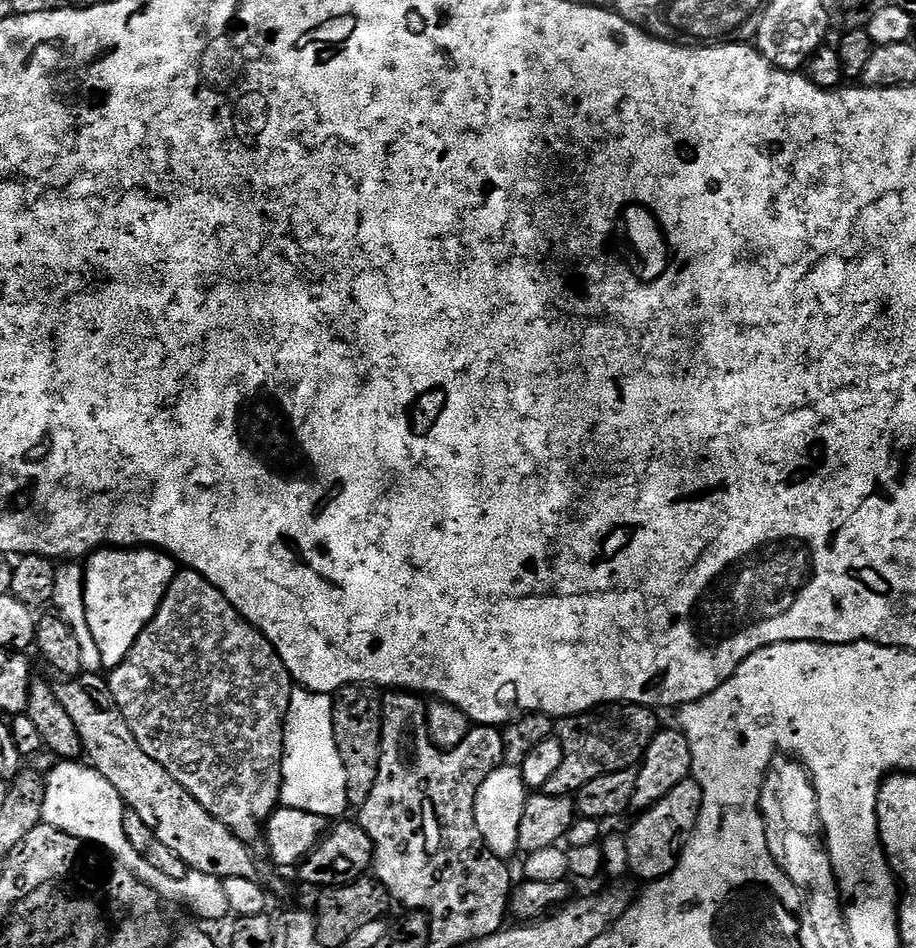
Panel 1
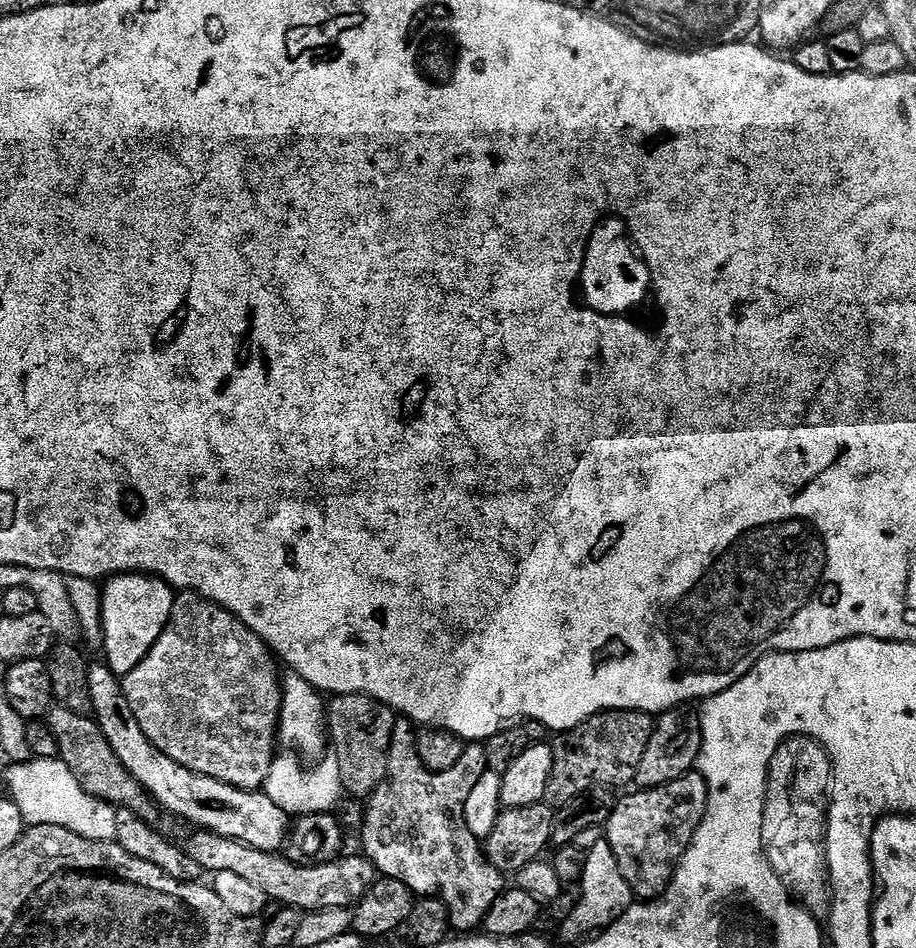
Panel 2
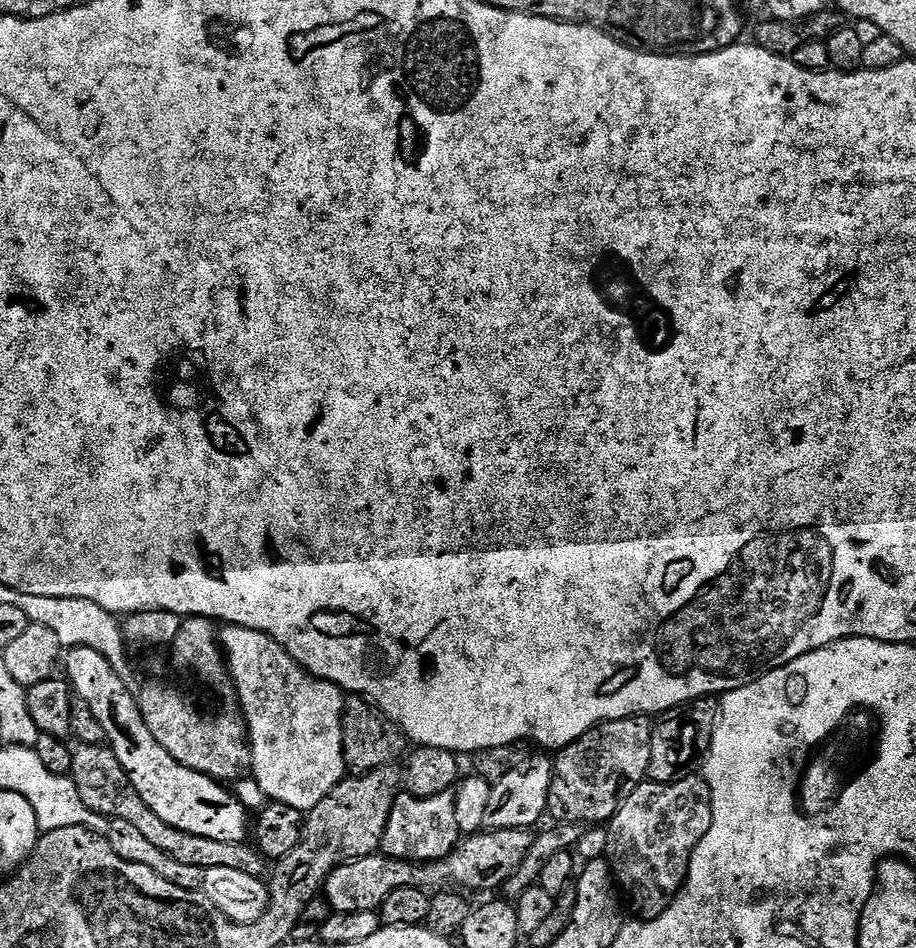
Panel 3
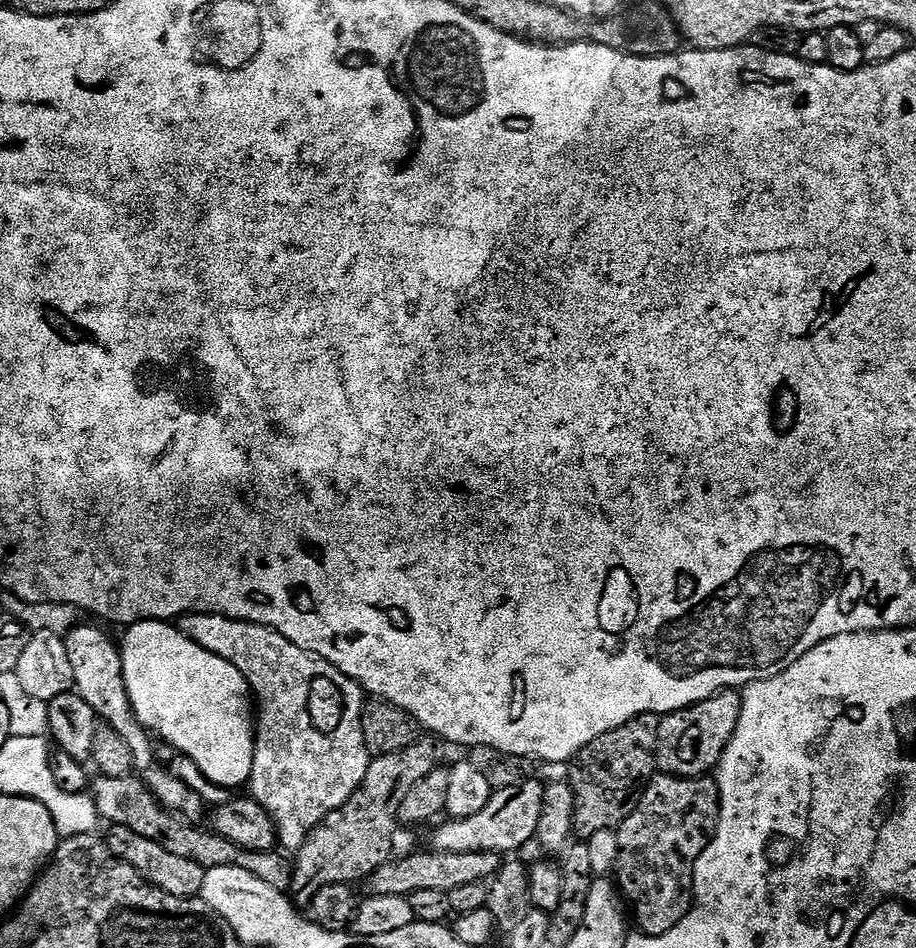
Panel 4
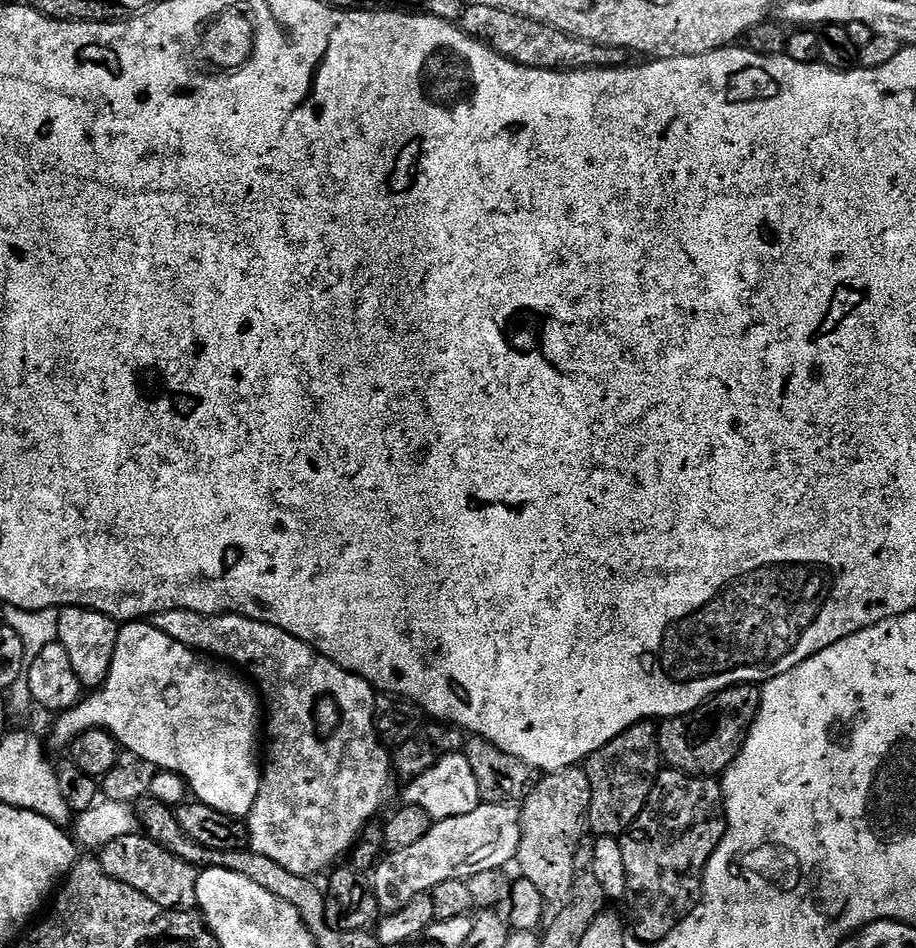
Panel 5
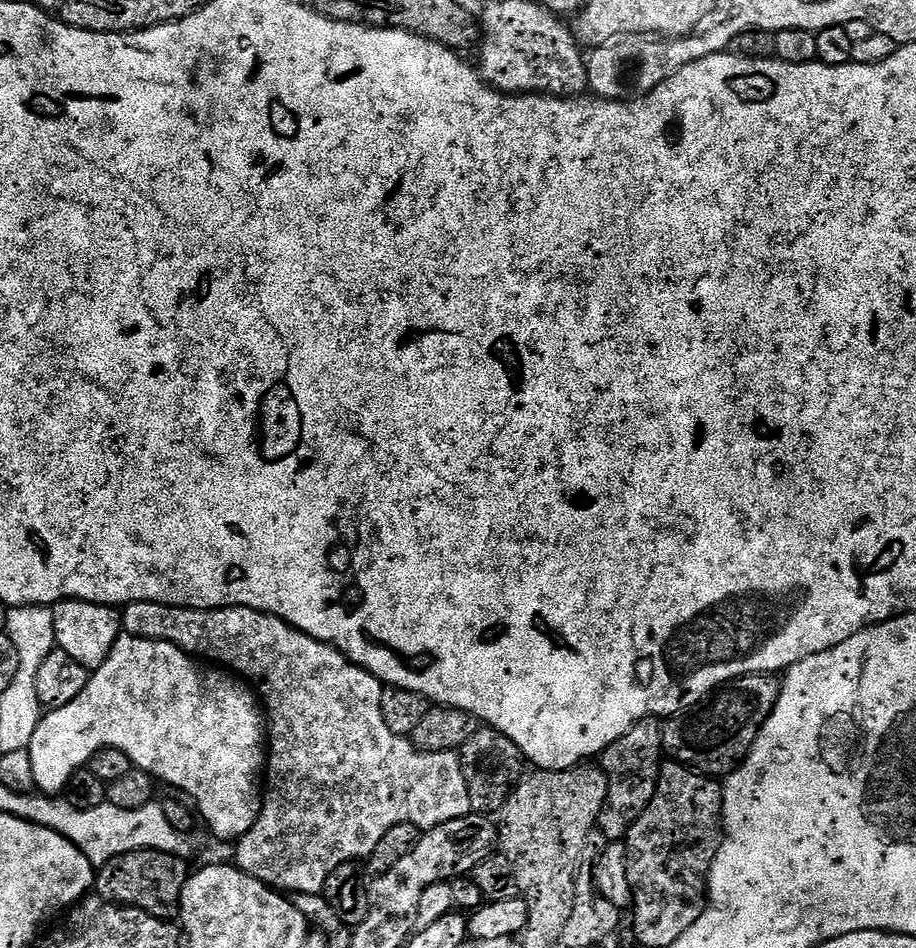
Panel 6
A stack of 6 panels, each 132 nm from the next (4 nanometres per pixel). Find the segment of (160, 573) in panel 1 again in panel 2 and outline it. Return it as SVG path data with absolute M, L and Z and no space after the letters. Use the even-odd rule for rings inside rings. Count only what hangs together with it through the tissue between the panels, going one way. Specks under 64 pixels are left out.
M121 574L103 585L101 626L103 628L102 660L115 676L123 677L150 654L154 642L166 630L176 605L177 593L159 576Z

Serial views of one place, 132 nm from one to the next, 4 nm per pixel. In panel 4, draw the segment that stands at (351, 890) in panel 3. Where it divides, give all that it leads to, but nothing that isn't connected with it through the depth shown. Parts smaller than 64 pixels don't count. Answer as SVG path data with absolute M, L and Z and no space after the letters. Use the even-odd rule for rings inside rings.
M427 851L408 856L405 860L398 861L399 859L397 859L395 862L384 864L366 881L367 887L372 887L370 889L371 895L394 894L395 896L409 897L418 890L442 890L448 893L450 890L458 890L458 886L470 886L472 882L484 884L491 881L502 863L501 853L498 852L454 854L453 852Z

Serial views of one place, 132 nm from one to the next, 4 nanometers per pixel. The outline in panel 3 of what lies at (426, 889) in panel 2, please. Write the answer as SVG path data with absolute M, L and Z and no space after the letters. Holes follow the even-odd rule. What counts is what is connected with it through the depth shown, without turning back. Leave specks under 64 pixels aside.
M455 791L434 794L430 798L401 794L394 802L394 810L390 810L390 822L386 822L380 852L399 860L435 862L446 859L461 839Z

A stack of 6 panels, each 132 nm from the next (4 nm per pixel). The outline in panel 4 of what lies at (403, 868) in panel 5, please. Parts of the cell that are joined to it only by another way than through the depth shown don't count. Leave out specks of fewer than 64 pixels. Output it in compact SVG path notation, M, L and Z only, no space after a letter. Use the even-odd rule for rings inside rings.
M536 778L523 780L518 786L495 789L490 802L486 802L486 806L482 806L482 810L478 810L478 814L470 814L470 818L461 820L449 819L448 824L442 825L432 836L431 847L437 852L453 852L454 854L466 854L467 852L498 852L501 854L512 852L508 854L516 854L523 844L530 843L536 836L538 822L542 818L544 789L545 785L539 784Z

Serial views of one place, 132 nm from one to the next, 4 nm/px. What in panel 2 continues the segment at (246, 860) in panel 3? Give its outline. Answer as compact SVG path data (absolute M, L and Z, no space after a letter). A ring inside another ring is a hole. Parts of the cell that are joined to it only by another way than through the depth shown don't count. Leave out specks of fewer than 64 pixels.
M56 706L48 713L46 723L50 734L54 734L54 742L58 742L59 759L63 760L65 766L74 774L74 778L78 778L86 794L105 800L107 804L128 808L147 824L156 826L161 823L159 820L162 812L156 801L124 769L118 754L110 746L106 734L102 734L100 725L91 715Z

